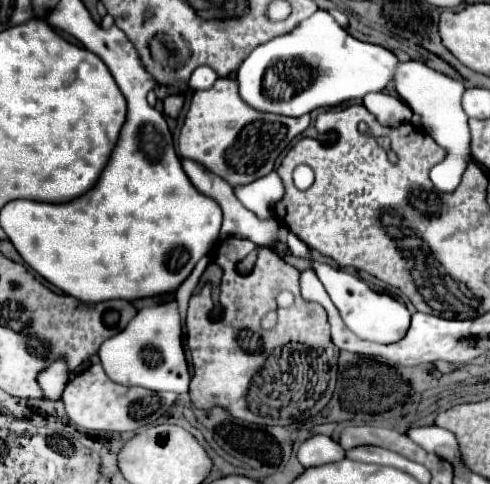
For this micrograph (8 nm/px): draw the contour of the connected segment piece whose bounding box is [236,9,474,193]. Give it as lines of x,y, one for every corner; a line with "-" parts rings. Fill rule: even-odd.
322,9
298,23
294,31
258,45
240,65
236,79
240,83
240,97
250,107
288,117
300,117
316,107
364,99
368,93
380,93
388,83
394,83
400,99
422,117
422,127
446,151
444,161
430,171
430,179
438,191
452,193
462,181
470,161
474,161
468,117
460,105
464,85
420,61
402,63
392,51
354,39

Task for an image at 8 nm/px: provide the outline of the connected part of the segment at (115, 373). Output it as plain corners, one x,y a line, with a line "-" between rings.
166,301
158,305
142,307
136,317
116,333
106,339
98,351
106,375
122,385
138,385
150,391
174,391
186,393
190,383
188,363
182,349
182,327
178,303

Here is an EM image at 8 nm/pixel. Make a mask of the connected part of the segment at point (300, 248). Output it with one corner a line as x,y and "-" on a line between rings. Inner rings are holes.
288,233
288,249
292,255
296,257
304,257
304,259
310,259
310,249
306,247
306,243
302,243
294,233

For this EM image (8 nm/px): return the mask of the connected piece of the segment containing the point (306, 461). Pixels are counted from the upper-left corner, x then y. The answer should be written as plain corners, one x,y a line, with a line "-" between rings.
312,435
298,449
298,461
304,467
316,467
340,459
344,459
344,449
332,437
326,435

